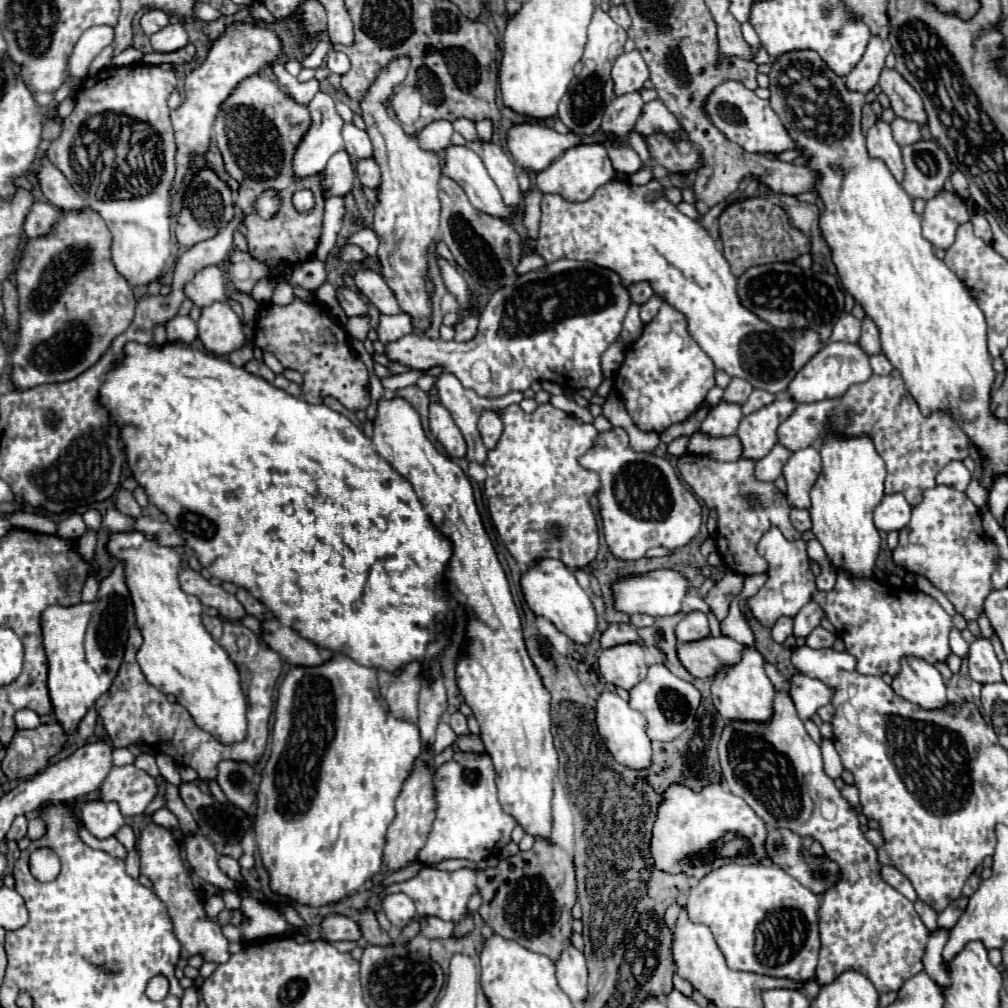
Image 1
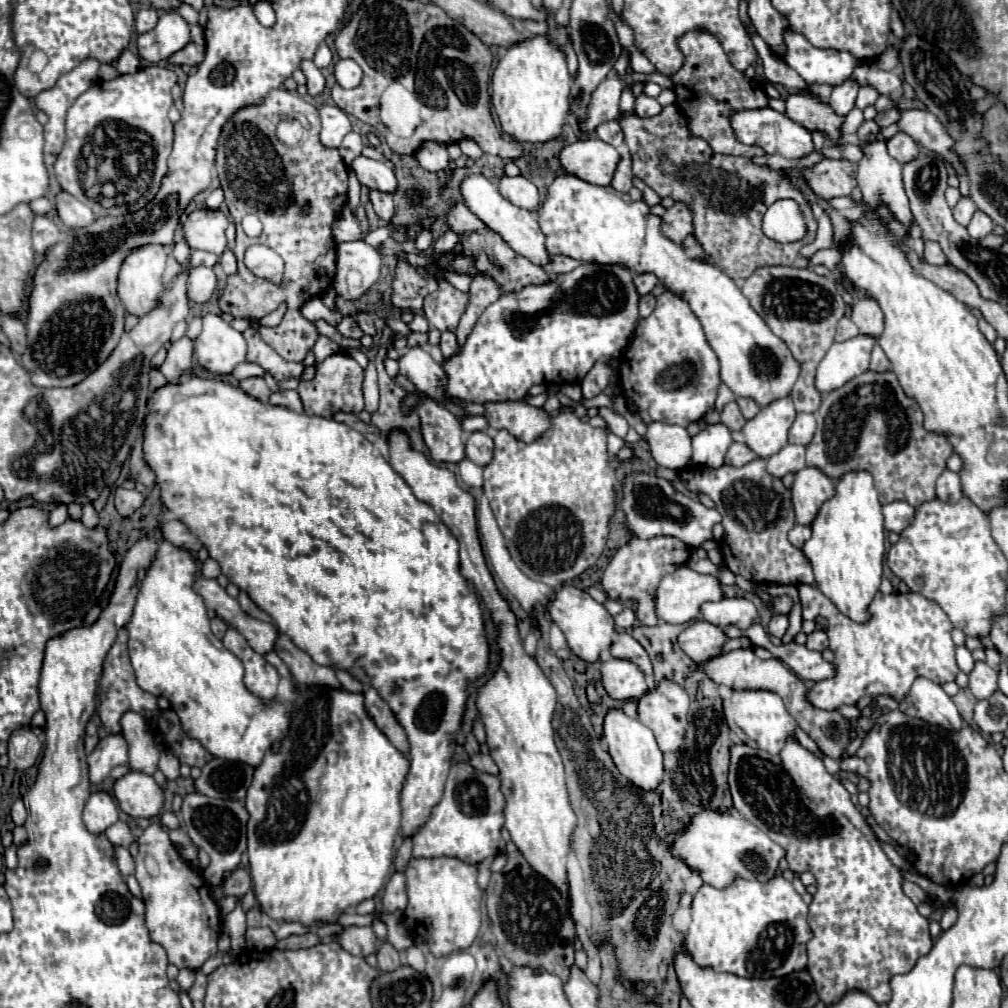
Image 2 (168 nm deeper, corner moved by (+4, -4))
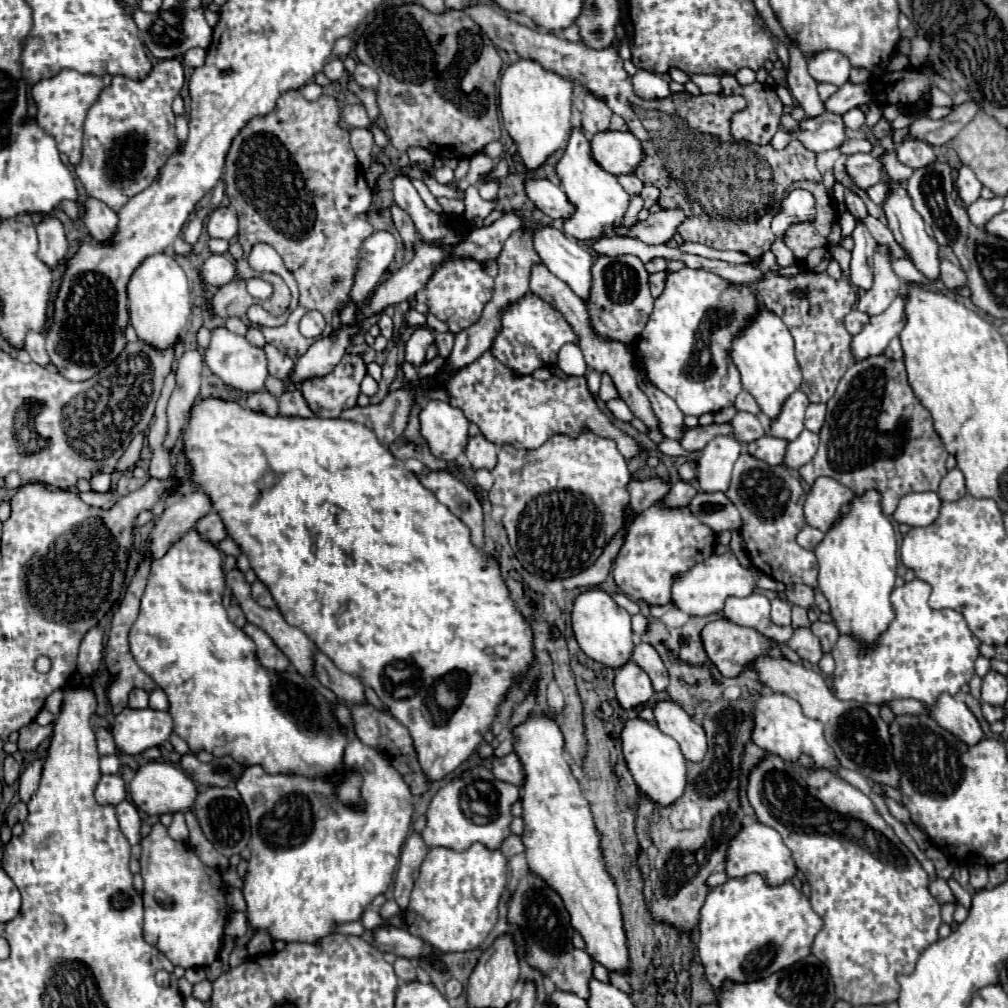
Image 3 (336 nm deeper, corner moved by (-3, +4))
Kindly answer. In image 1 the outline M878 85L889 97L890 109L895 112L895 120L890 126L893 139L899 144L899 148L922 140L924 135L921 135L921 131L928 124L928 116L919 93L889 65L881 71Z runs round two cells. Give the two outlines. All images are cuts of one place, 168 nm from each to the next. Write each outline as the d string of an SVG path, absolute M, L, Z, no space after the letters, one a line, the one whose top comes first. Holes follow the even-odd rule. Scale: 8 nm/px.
M893 66L884 67L879 76L878 85L881 91L889 97L890 109L895 112L896 117L917 122L923 128L927 126L928 116L921 96Z
M895 116L895 120L892 121L890 126L893 139L899 144L899 148L913 145L914 142L924 138L924 135L921 135L921 131L924 131L924 129L917 122L905 121L905 119Z

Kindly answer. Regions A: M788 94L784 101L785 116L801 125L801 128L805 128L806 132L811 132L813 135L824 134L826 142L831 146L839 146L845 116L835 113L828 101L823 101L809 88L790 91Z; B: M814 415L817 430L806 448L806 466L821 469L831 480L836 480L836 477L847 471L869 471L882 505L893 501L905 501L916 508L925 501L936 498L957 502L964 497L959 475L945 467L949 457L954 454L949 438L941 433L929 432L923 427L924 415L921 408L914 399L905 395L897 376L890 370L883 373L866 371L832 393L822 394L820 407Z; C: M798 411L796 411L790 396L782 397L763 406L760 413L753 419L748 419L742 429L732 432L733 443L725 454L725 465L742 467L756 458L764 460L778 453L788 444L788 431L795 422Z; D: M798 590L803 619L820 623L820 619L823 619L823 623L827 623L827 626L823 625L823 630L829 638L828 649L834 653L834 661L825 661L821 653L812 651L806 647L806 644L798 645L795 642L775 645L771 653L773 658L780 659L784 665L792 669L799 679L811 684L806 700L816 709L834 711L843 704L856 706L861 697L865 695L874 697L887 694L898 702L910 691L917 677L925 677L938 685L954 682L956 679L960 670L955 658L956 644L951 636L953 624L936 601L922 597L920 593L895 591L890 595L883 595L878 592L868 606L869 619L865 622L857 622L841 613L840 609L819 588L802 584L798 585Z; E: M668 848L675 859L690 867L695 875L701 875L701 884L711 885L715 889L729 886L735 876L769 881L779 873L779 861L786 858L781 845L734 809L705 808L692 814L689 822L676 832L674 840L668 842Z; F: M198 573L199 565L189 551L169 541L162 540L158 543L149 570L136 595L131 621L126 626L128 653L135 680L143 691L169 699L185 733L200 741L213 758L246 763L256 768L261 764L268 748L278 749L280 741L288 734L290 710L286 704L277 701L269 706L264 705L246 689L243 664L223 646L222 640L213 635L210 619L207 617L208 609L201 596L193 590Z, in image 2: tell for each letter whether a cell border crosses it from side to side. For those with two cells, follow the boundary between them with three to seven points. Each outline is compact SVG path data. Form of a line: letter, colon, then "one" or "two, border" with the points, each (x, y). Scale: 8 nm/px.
A: one
B: two, border (945, 467), (935, 482), (936, 497)
C: two, border (733, 442), (742, 442), (758, 457)
D: two, border (833, 662), (836, 669), (833, 676), (810, 683)
E: one
F: one

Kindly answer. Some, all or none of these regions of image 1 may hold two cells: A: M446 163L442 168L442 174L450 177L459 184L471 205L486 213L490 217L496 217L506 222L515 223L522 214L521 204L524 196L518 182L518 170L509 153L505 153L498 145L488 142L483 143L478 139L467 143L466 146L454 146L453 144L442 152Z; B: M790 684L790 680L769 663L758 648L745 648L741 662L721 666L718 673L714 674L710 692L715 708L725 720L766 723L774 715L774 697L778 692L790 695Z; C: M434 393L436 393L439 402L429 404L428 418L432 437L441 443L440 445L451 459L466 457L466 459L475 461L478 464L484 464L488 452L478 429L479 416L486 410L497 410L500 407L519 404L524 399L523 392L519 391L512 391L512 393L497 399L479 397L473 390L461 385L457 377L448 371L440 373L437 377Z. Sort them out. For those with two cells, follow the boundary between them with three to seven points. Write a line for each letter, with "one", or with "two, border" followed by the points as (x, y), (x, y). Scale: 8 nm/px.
A: two, border (467, 145), (480, 158), (503, 200), (509, 205), (520, 205)
B: two, border (766, 660), (762, 667), (778, 691)
C: two, border (438, 403), (448, 411), (460, 430), (466, 445), (466, 456)

